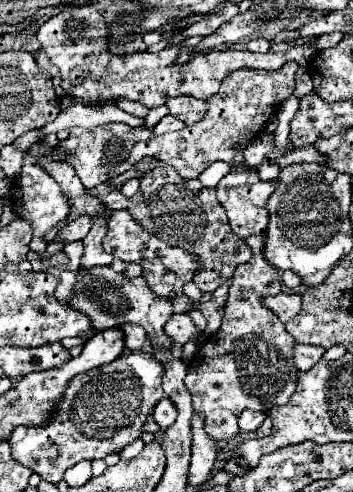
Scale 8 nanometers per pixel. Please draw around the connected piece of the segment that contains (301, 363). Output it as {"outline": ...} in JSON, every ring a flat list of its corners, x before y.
{"outline":[[296,345,294,353,296,353,296,365,298,365,298,369,300,371,308,371,308,369,312,369,322,359,322,355,326,353,326,349,312,347,312,345]]}

